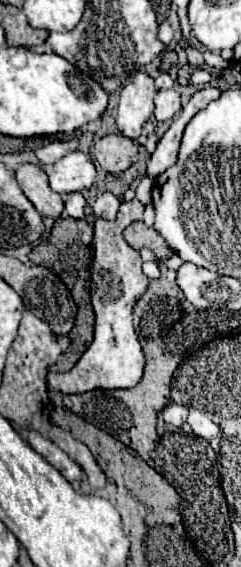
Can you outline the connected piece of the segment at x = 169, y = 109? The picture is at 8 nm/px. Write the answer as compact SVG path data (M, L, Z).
M159 91L157 93L157 107L155 107L155 117L159 123L173 119L175 113L181 111L181 97L177 91Z

